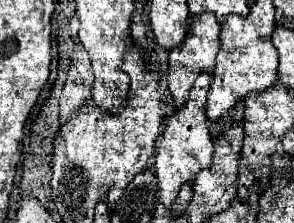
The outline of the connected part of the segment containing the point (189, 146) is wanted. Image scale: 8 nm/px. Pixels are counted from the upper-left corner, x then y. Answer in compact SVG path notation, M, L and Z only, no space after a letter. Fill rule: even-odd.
M208 73L200 75L192 89L190 89L190 97L188 103L182 107L182 111L176 111L168 121L166 121L166 129L162 135L162 141L158 145L158 153L156 153L156 177L158 177L158 195L160 195L160 203L164 207L170 207L178 195L178 191L182 189L182 185L188 185L194 181L194 177L198 175L198 171L202 171L206 165L212 163L214 157L214 143L208 131L208 121L206 121L206 95L210 89L212 77Z

